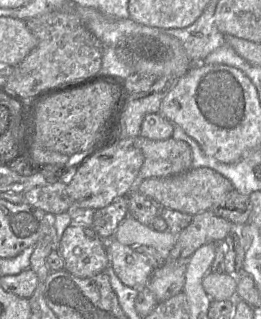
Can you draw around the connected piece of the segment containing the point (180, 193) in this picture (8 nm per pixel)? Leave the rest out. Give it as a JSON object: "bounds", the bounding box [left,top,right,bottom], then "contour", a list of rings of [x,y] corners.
{"bounds":[135,168,234,216],"contour":[[[191,168],[190,170],[165,178],[139,180],[135,190],[157,201],[161,207],[195,216],[212,210],[234,189],[230,180],[211,168]]]}

